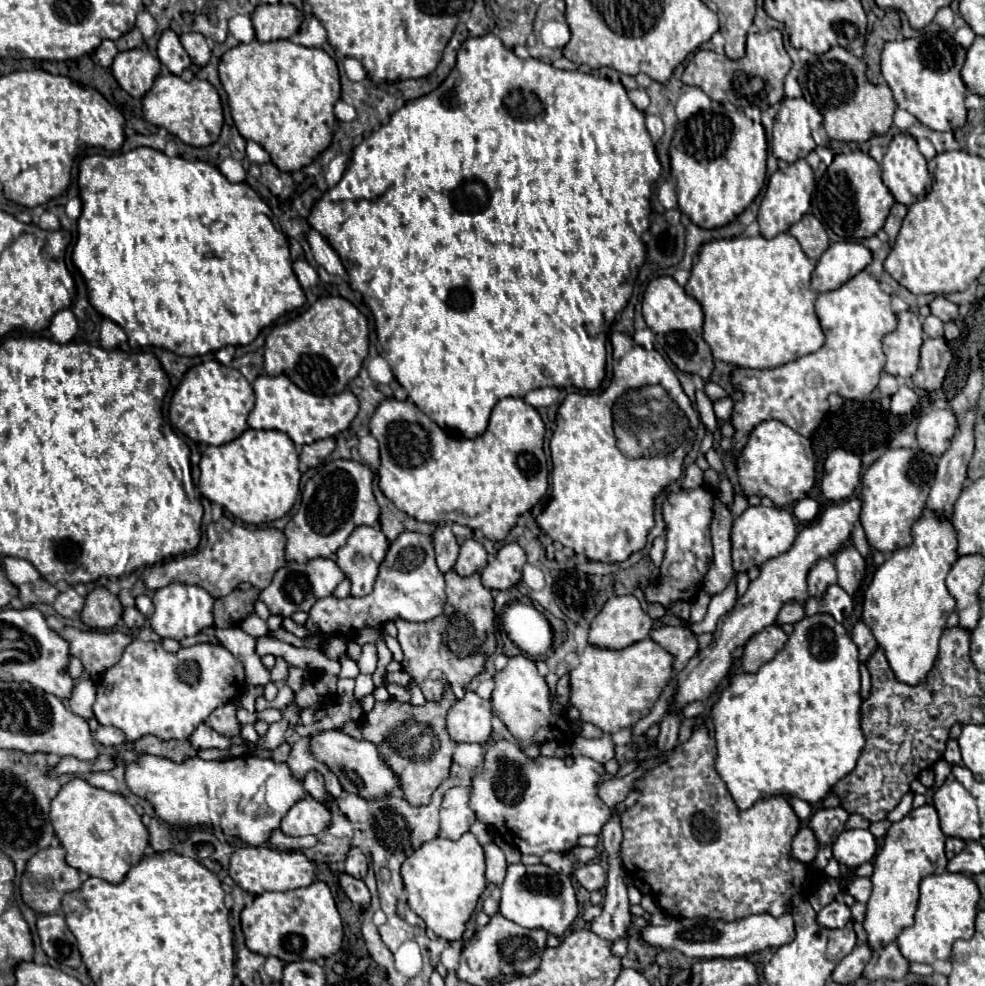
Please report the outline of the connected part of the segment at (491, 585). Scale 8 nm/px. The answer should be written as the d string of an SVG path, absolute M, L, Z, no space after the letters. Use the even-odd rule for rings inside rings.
M517 542L505 544L493 562L489 562L481 572L481 582L489 590L509 590L513 588L523 574L527 558L523 548Z

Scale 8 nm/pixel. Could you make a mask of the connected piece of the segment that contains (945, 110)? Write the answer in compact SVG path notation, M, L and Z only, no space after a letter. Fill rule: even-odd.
M925 32L919 38L885 42L881 52L881 74L889 84L899 108L911 112L931 130L947 132L961 128L967 120L963 104L967 88L961 80L965 50L947 32Z

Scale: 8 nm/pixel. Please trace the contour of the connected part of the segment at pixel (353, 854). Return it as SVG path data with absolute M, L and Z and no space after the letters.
M351 848L349 854L347 854L347 860L345 860L345 872L353 878L359 878L363 880L365 874L367 874L367 860L363 856L363 852L359 848Z

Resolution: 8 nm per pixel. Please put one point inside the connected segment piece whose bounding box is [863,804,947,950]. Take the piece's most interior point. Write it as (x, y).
(914, 847)

